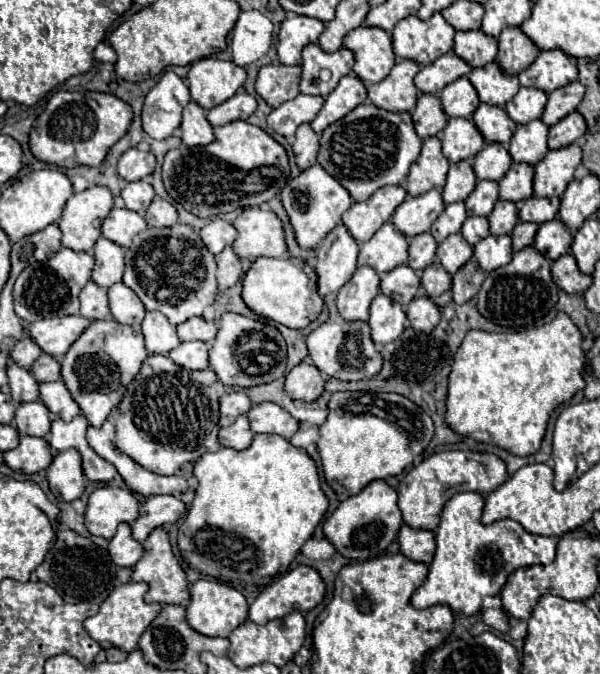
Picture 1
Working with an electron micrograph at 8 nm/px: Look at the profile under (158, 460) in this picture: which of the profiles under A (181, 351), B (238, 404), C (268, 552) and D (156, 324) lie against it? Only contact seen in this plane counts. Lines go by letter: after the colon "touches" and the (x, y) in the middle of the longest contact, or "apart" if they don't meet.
A: touches (185, 367)
B: touches (218, 409)
C: touches (207, 451)
D: touches (158, 353)

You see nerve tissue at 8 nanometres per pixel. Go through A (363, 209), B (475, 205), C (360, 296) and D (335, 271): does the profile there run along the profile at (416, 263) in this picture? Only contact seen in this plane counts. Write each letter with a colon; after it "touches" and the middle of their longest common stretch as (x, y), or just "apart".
A: apart
B: apart
C: apart
D: apart

